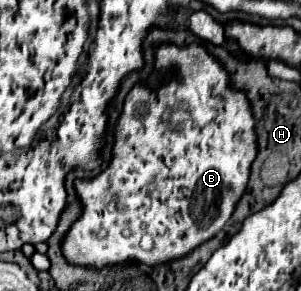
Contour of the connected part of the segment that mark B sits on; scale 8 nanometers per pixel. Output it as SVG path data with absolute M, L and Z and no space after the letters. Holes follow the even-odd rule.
M174 43L156 45L154 67L170 71L172 65L174 77L166 85L136 83L126 95L114 131L110 165L92 179L74 181L82 215L68 229L66 237L62 237L62 255L72 265L104 269L124 261L140 261L148 267L158 267L166 261L186 257L186 253L192 253L198 245L210 241L210 237L216 237L224 229L244 195L250 179L250 167L258 155L258 135L254 129L256 121L246 93L230 89L230 73L226 73L226 69L222 69L222 65L218 65L218 61L214 61L208 49L200 43L182 47ZM166 123L180 125L166 129Z

